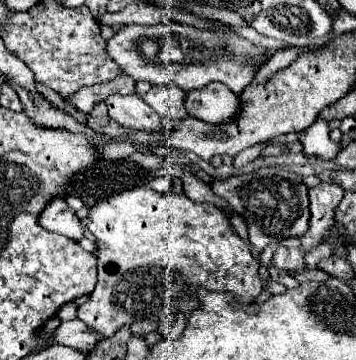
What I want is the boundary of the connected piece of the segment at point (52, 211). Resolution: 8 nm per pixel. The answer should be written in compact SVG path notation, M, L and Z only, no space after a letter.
M52 199L50 205L46 207L46 211L42 211L40 223L48 231L62 233L74 241L80 241L84 237L80 219L76 217L76 213L68 207L68 203L64 199Z

